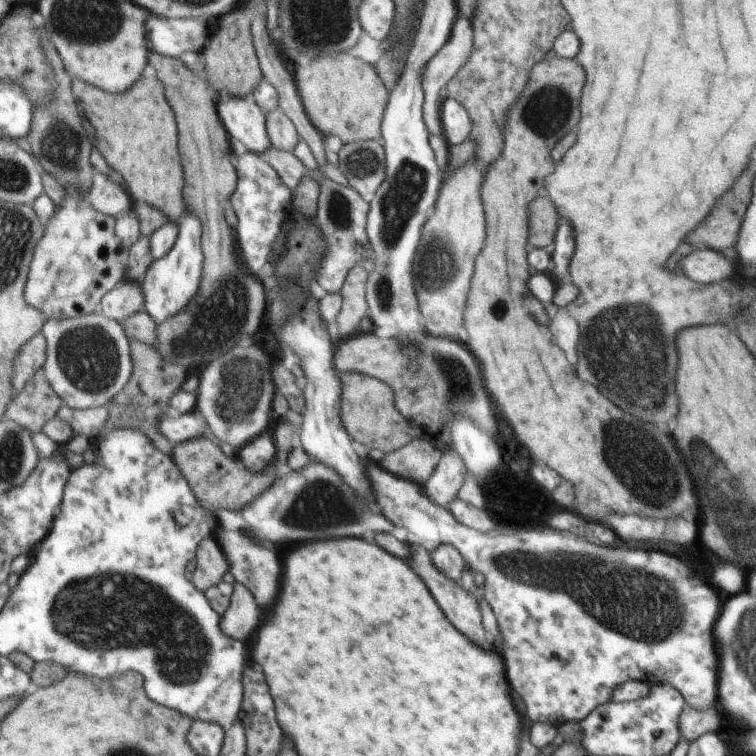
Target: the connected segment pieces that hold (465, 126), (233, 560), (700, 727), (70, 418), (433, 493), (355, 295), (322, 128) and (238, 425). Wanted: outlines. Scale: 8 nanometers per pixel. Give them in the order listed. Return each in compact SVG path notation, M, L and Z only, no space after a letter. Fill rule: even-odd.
M443 100L440 112L443 137L449 147L462 144L471 135L472 120L466 108L456 100Z
M219 519L216 531L213 534L220 543L222 554L228 562L228 572L232 574L238 584L244 584L250 590L260 608L268 608L278 596L276 594L278 592L278 582L280 582L278 556L274 552L270 552L268 548L262 548L261 544L255 542L242 531L227 530Z
M685 705L680 712L679 730L682 736L692 744L700 736L707 733L718 733L720 726L720 716L714 708L710 710L698 710L690 705Z
M66 403L58 417L68 422L77 435L86 435L95 439L108 425L110 410L108 410L108 406L78 409L72 408Z
M450 448L450 452L442 454L434 473L423 485L425 494L438 506L448 509L450 502L454 502L462 488L466 471L461 456Z
M360 263L356 264L346 276L340 292L344 300L342 311L334 322L334 332L339 339L357 334L360 322L367 317L369 305L366 298L366 282L368 273Z
M344 51L334 56L320 56L309 64L303 64L294 72L294 80L313 126L322 135L329 131L341 137L344 143L381 138L381 123L385 121L390 90L386 88L386 82L378 78L378 66Z
M244 339L209 365L201 378L199 409L207 417L215 436L234 451L244 448L270 424L270 404L274 396L270 358L264 348Z

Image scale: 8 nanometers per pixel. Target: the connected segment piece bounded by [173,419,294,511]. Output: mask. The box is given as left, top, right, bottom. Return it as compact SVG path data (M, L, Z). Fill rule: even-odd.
M279 419L274 431L276 462L267 470L250 470L250 466L246 466L242 462L242 458L230 454L223 454L220 446L214 444L210 438L196 438L196 440L186 440L180 442L175 449L173 457L181 467L186 478L190 480L190 484L197 492L197 497L206 500L215 510L228 509L230 511L242 510L244 506L248 506L248 502L254 502L260 494L273 485L276 479L286 470L285 465L293 450L290 450L290 438L292 438L292 430L294 425L286 419Z

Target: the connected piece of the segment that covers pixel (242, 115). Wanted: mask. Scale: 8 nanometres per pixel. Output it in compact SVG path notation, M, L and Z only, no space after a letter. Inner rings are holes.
M252 93L244 98L228 94L217 103L230 137L238 140L248 152L260 155L269 151L270 140L264 126L264 114L260 112L261 106L253 99Z

